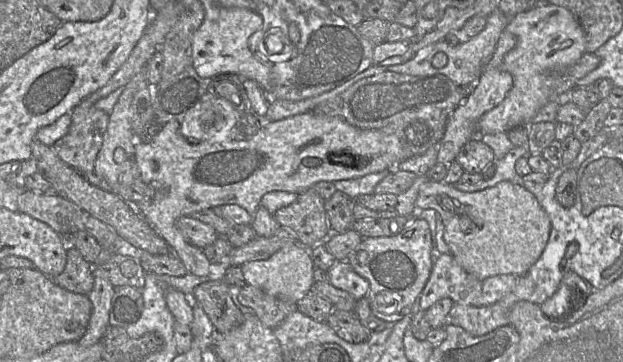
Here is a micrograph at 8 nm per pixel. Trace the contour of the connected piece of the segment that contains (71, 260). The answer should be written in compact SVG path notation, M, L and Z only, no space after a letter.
M70 247L66 252L64 271L50 278L63 289L81 295L88 295L94 284L93 265L87 262L76 248Z

